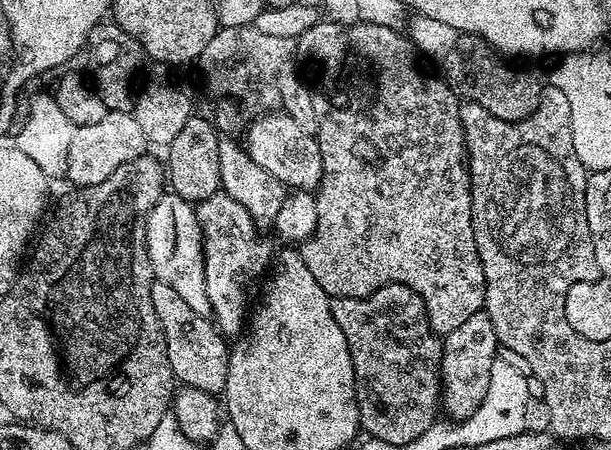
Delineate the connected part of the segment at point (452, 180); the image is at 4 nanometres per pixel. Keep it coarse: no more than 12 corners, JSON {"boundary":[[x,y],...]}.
{"boundary":[[409,35],[295,41],[328,295],[485,306],[462,100]]}

